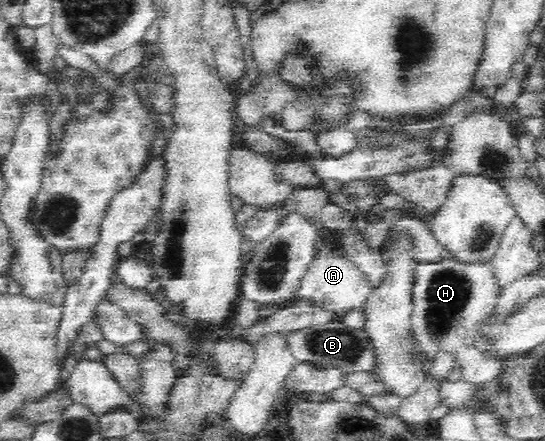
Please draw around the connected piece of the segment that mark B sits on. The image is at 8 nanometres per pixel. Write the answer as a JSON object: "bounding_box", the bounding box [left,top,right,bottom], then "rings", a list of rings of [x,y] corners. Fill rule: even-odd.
{"bounding_box":[287,321,380,373],"rings":[[[334,321],[313,328],[295,330],[288,334],[287,341],[293,351],[296,361],[309,360],[318,366],[335,366],[347,373],[372,372],[380,368],[378,357],[375,355],[375,346],[370,335],[363,330],[352,330],[345,327],[342,322]]]}

